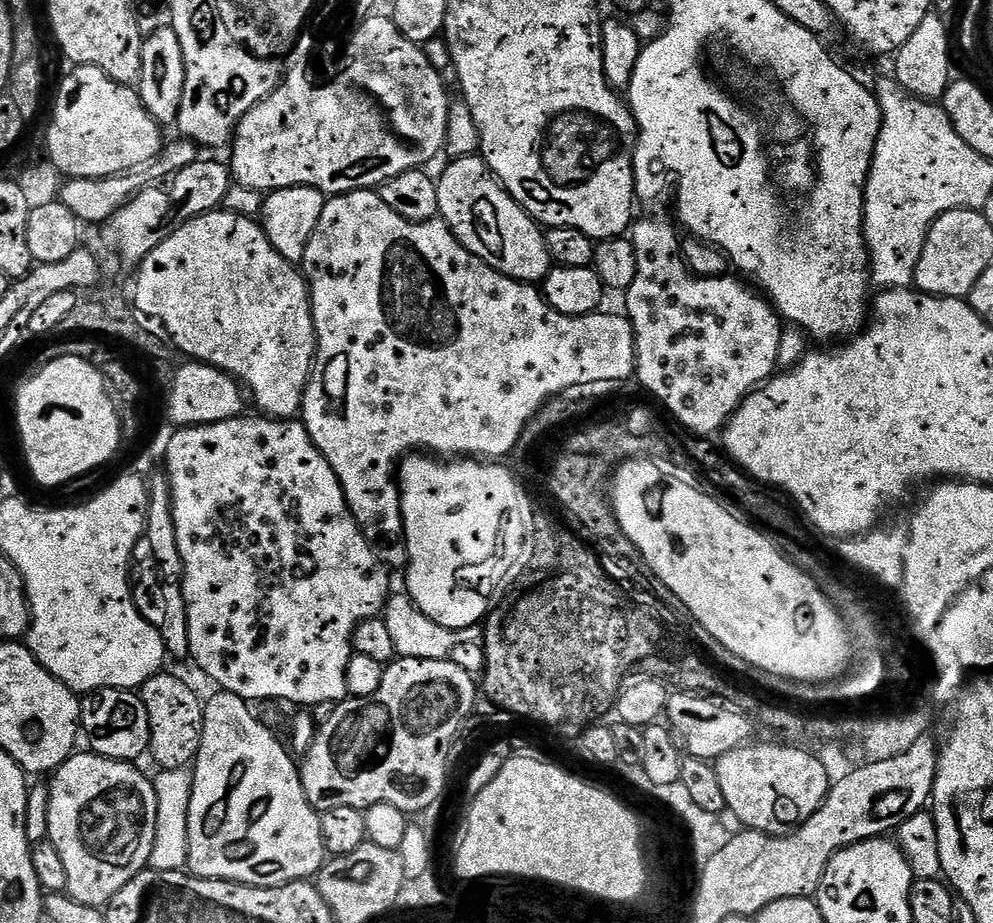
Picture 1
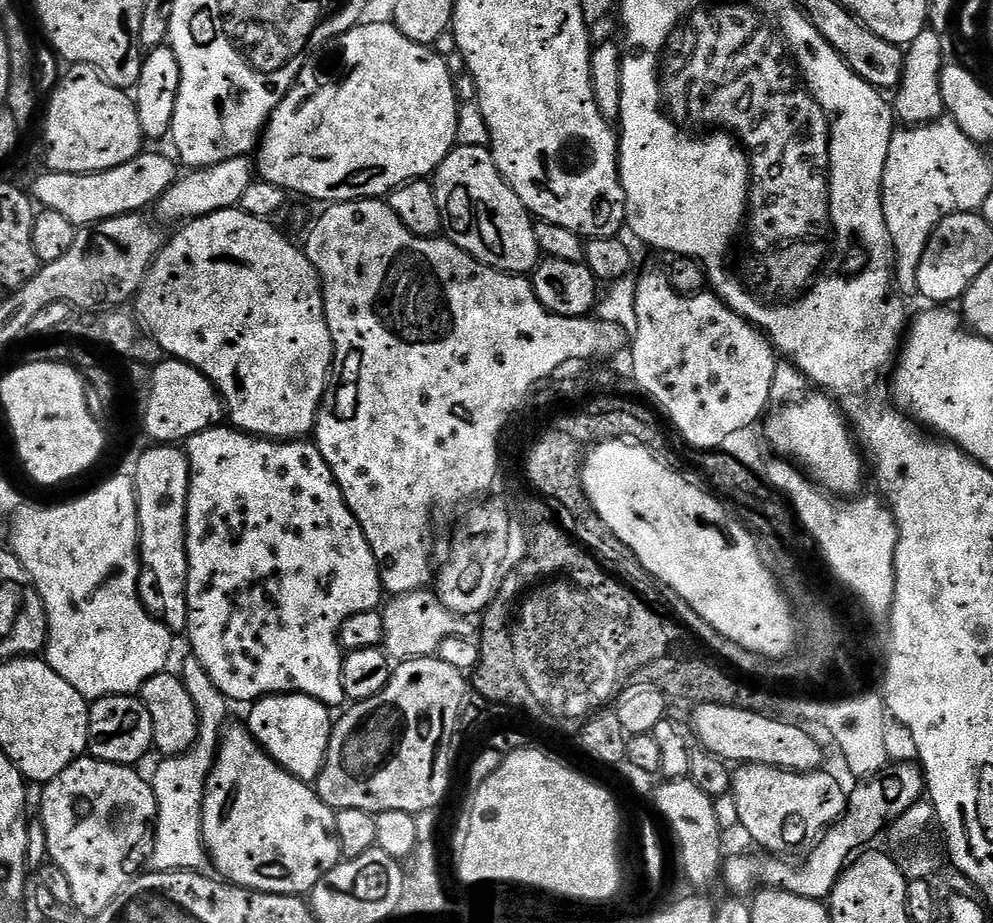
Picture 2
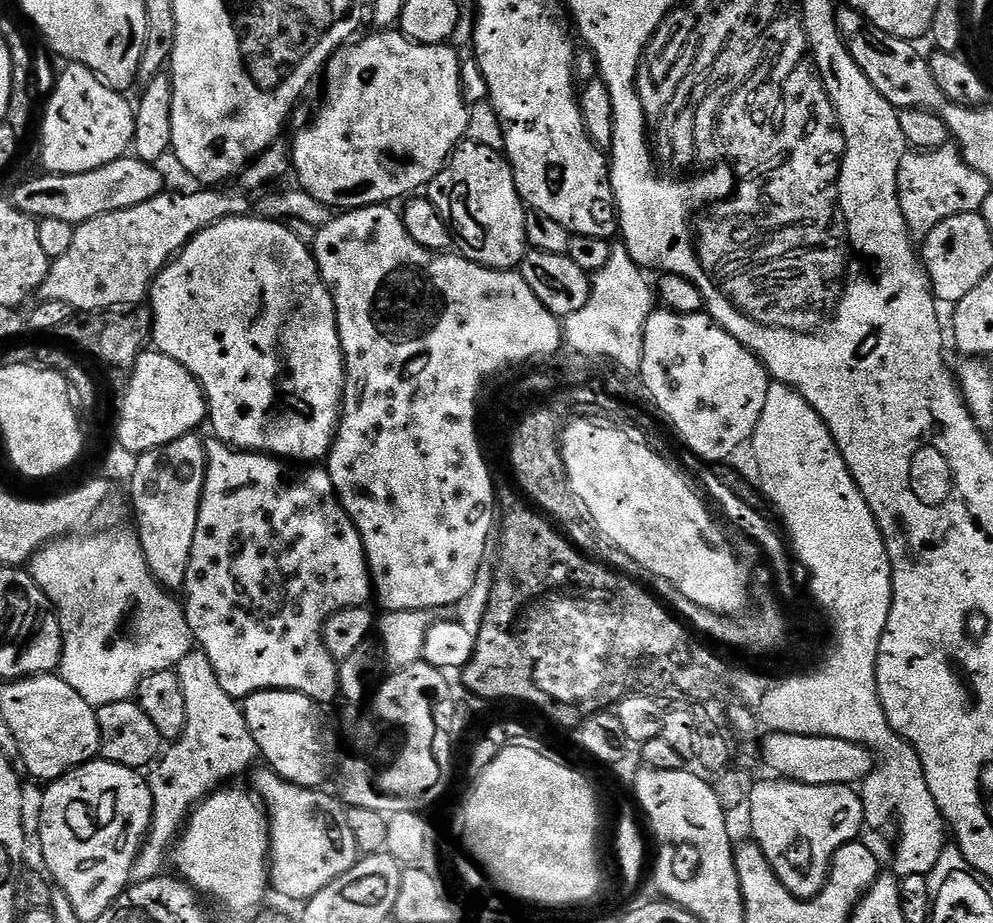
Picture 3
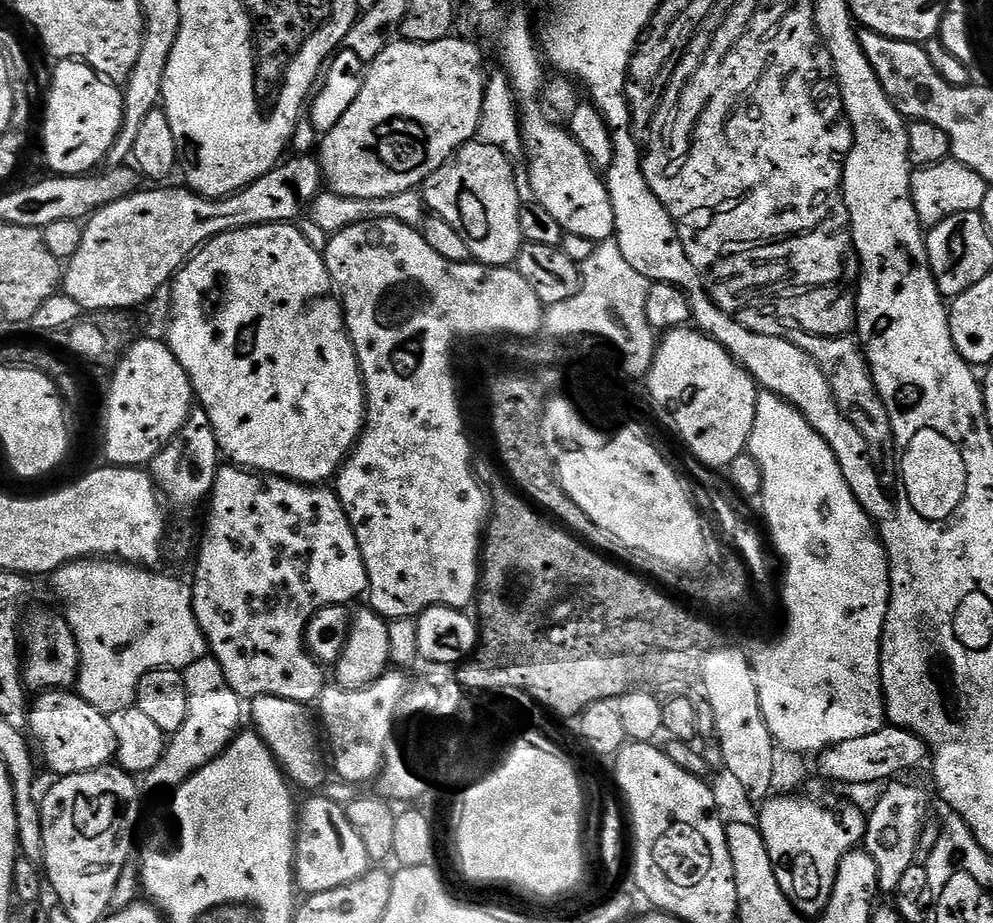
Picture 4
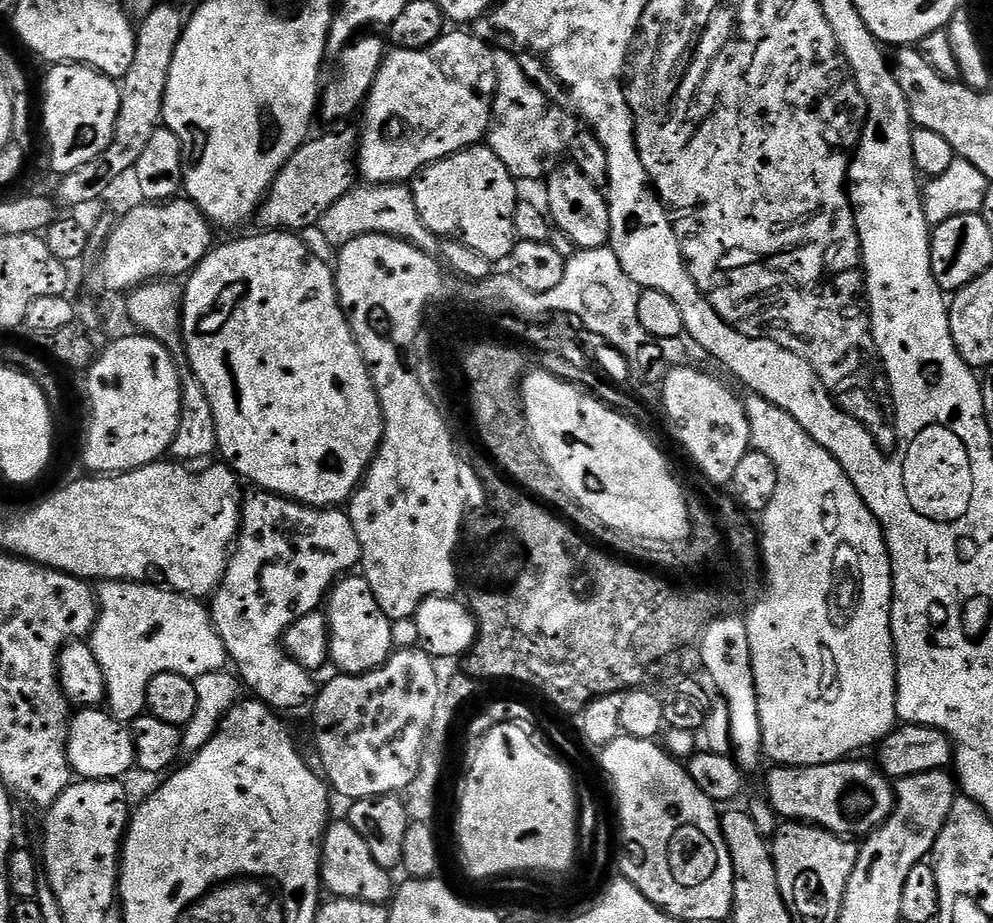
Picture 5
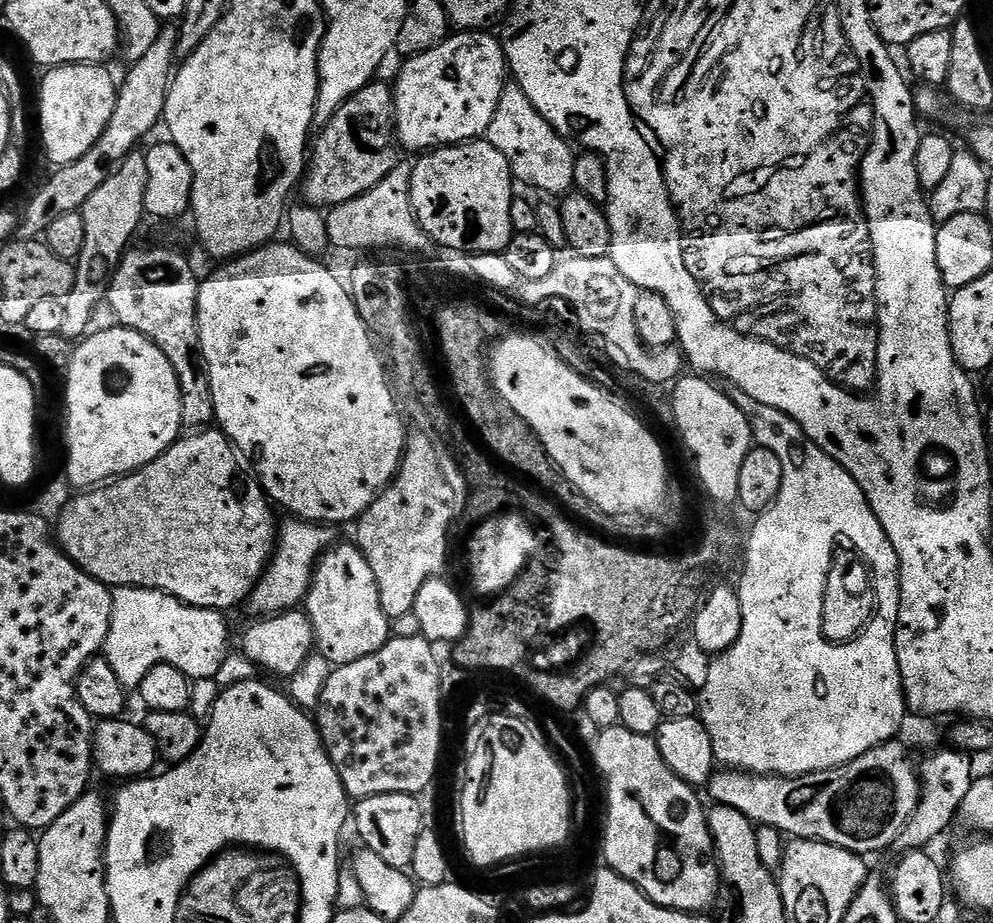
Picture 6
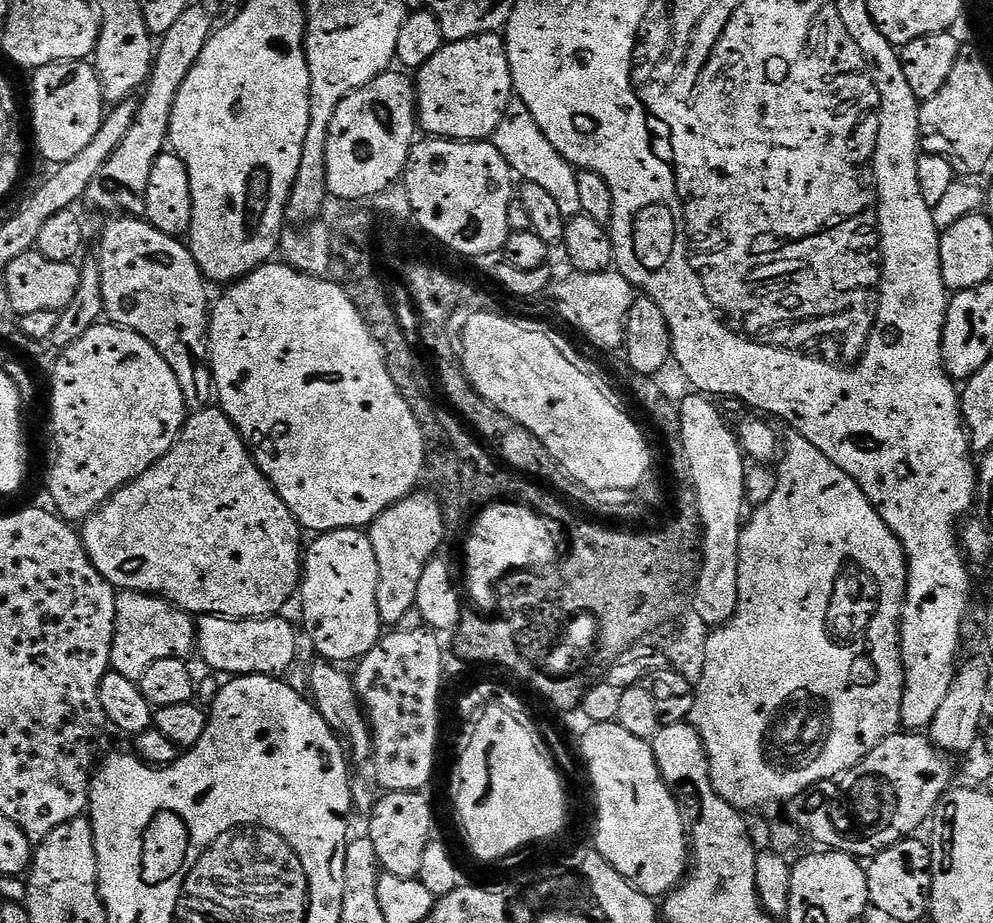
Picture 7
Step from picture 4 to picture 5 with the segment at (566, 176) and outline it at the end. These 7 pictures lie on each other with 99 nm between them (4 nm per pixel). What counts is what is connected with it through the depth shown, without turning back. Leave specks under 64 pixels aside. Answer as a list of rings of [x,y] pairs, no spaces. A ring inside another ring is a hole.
[[[564,163],[553,167],[547,177],[548,204],[546,203],[546,211],[553,225],[559,231],[567,234],[576,243],[577,249],[603,248],[612,238],[610,210],[605,193],[601,189],[595,188],[590,182],[590,178],[586,178],[586,174],[582,174],[582,170],[578,170],[575,164]]]

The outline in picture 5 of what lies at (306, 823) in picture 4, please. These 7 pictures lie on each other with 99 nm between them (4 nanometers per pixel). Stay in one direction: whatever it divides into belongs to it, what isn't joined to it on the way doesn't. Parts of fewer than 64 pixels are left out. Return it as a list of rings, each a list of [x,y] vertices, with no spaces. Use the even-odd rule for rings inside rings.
[[[333,819],[324,830],[322,855],[320,857],[320,878],[325,889],[332,891],[333,897],[341,900],[361,900],[371,904],[387,905],[394,895],[394,883],[389,869],[378,866],[374,862],[374,854],[370,854],[370,846],[362,842],[362,834],[354,830],[347,819]]]

